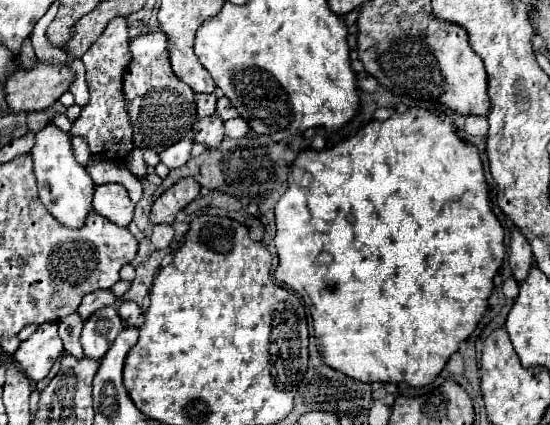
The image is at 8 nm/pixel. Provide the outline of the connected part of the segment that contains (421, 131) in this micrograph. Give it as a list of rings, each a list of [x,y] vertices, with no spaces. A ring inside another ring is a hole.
[[[410,107],[404,113],[394,113],[386,121],[374,119],[368,125],[364,125],[356,135],[322,151],[300,151],[288,173],[288,189],[276,203],[274,243],[280,257],[274,277],[280,285],[301,295],[300,298],[308,305],[308,311],[314,321],[316,345],[324,363],[362,383],[406,381],[412,387],[424,387],[432,383],[434,377],[446,365],[448,357],[454,351],[458,351],[458,343],[462,339],[468,339],[470,333],[476,329],[480,317],[488,309],[492,279],[500,269],[506,251],[504,229],[490,209],[484,167],[476,145],[462,141],[450,121],[440,119],[436,113],[420,107]]]

